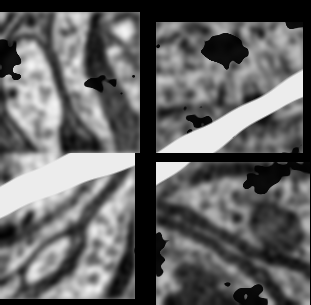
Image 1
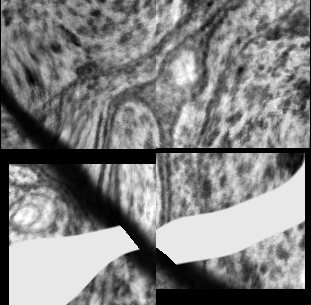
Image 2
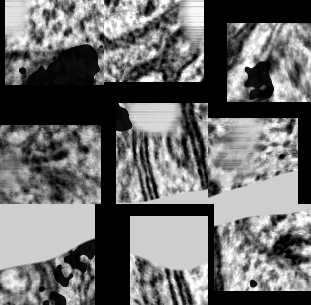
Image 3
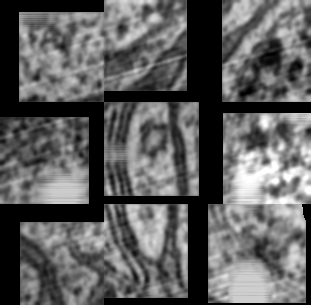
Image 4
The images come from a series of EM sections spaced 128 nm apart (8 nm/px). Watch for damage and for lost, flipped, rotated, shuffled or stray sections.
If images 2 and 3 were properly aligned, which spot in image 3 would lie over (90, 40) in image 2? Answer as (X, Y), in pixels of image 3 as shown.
(107, 7)

